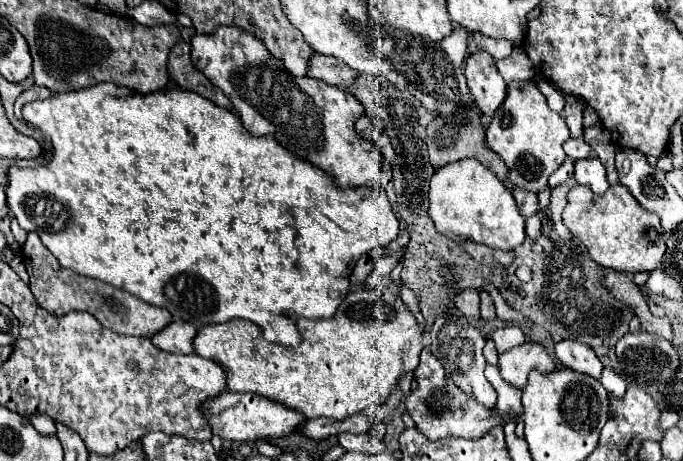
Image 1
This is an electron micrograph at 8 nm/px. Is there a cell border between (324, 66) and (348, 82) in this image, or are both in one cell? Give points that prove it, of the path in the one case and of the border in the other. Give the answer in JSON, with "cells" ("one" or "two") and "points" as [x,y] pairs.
{"cells":"one","points":[[335,78]]}

